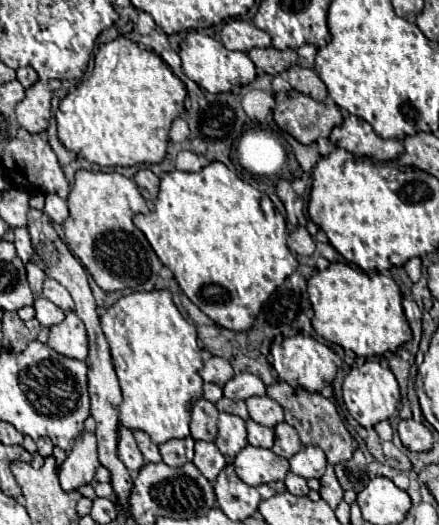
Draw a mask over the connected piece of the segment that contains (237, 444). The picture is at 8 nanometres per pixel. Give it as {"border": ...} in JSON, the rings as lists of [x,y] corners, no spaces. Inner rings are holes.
{"border":[[[222,412],[218,416],[218,436],[216,436],[218,450],[226,458],[234,458],[246,444],[248,444],[248,440],[246,440],[246,422],[240,416]]]}

